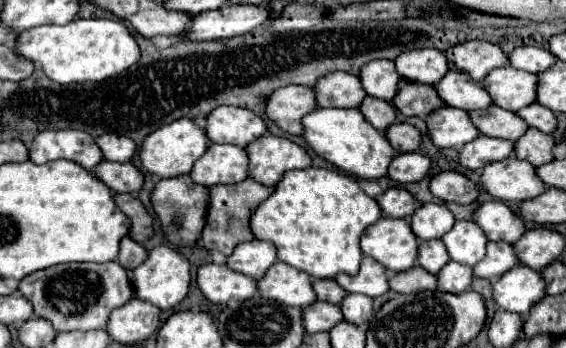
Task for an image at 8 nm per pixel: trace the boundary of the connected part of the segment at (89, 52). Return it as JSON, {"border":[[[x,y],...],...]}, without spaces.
{"border":[[[76,19],[64,27],[32,27],[32,31],[18,33],[16,51],[36,65],[40,63],[44,73],[56,83],[104,81],[140,59],[140,47],[128,27],[112,19]]]}

